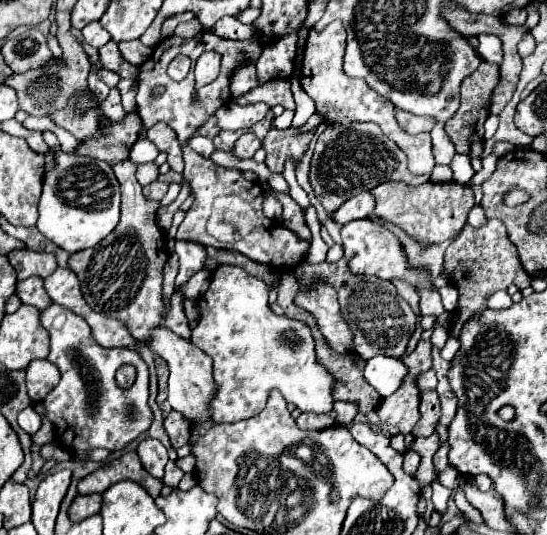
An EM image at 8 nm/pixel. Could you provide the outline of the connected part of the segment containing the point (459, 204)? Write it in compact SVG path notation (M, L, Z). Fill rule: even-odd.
M386 181L374 187L372 197L376 199L374 217L384 219L400 227L406 235L414 237L420 245L436 245L446 239L456 237L466 225L466 217L474 207L474 193L468 185L460 185L454 181L448 183L422 183L410 187L398 181Z

